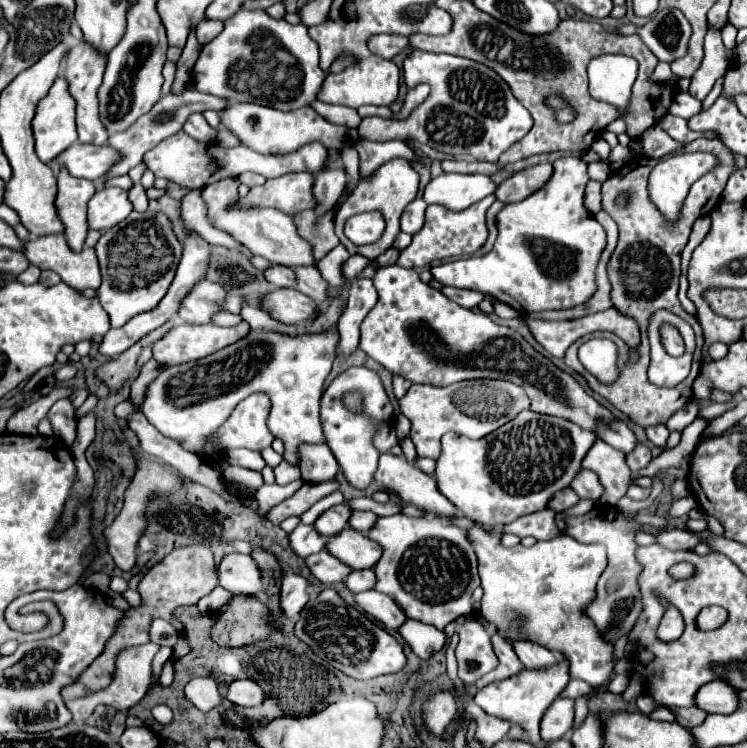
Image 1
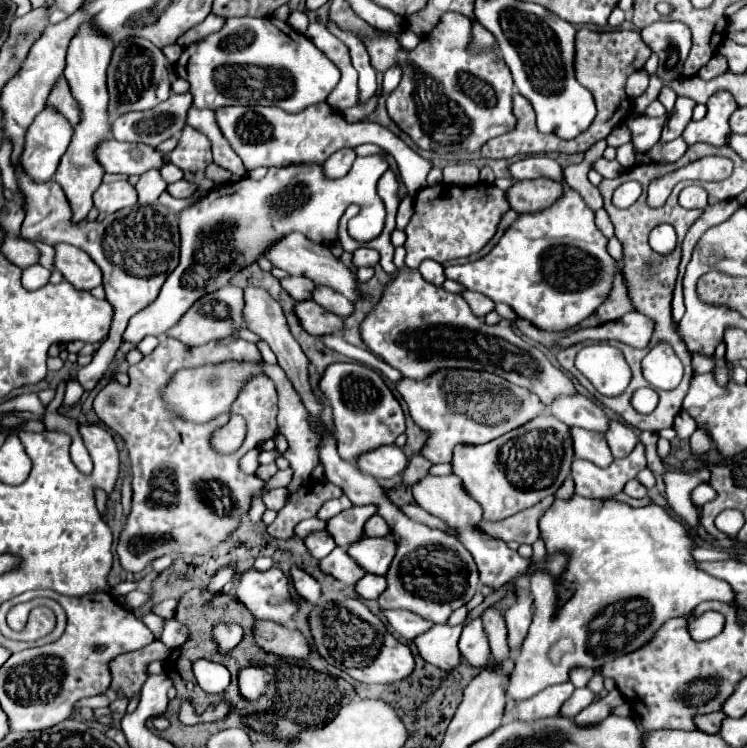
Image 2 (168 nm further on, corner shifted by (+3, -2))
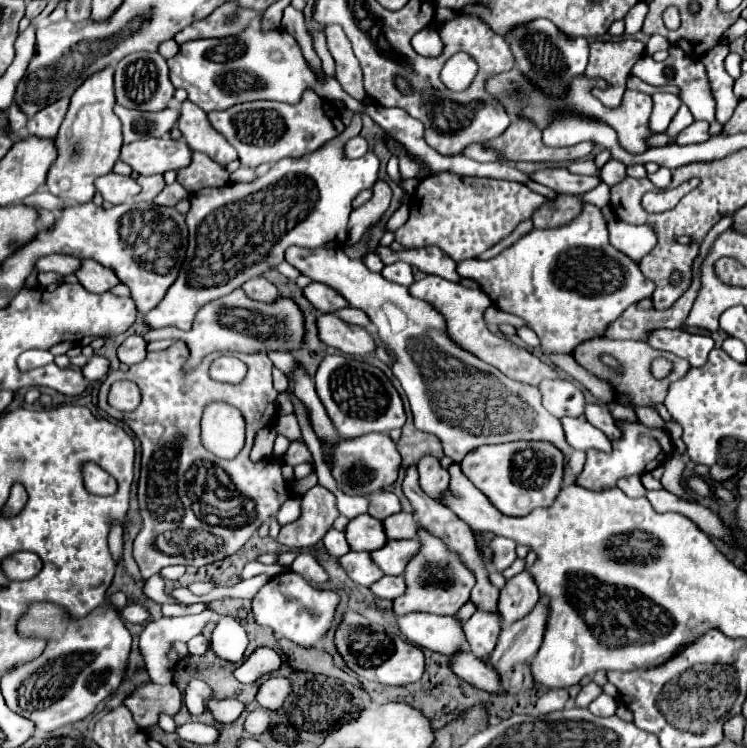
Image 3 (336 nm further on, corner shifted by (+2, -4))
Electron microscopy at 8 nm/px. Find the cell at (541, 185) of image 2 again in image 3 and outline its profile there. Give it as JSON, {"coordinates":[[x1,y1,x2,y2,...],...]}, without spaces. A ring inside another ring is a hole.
{"coordinates":[[561,194,553,204,543,204,541,210,533,214,535,228,559,228,569,224,583,210,583,202,579,196]]}

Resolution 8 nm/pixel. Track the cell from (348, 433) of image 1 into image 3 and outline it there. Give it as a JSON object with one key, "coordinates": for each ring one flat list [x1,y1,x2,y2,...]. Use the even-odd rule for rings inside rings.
{"coordinates":[[341,354,325,356,315,374,315,386,339,436,363,436,369,432,387,434,389,430,405,424,405,410,399,392,379,368,363,360,345,358]]}

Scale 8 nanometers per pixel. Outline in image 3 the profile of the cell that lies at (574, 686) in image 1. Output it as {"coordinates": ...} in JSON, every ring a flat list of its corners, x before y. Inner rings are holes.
{"coordinates":[[549,690,549,692,545,692,545,694,537,700,535,708,537,708,537,712,547,714,547,712,555,712,555,710,565,708,567,700,569,700,567,690]]}

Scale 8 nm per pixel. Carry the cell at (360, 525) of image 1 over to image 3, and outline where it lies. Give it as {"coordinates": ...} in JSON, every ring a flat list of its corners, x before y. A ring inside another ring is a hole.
{"coordinates":[[397,512,389,516,383,524,385,524,385,534,389,536,389,540,415,538,419,532,419,522,415,520,415,514,411,512]]}

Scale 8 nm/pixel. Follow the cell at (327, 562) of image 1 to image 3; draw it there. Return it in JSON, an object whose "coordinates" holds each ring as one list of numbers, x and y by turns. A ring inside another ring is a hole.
{"coordinates":[[349,552,341,556,339,562,349,574,349,578,361,586,371,586,385,576,381,568,371,560,369,552]]}

